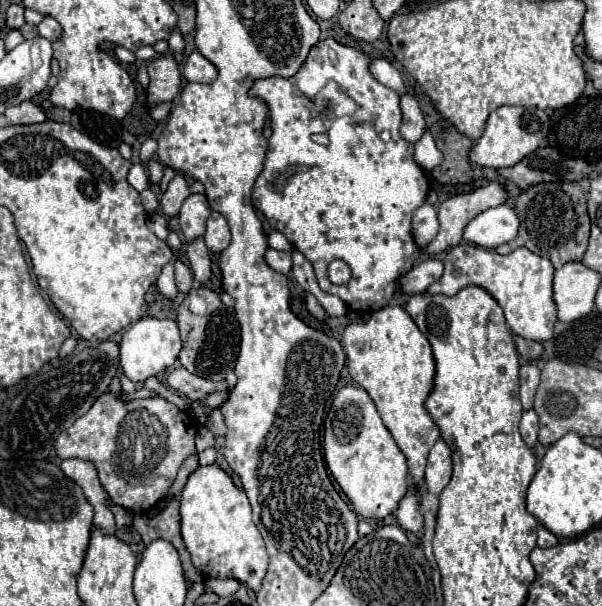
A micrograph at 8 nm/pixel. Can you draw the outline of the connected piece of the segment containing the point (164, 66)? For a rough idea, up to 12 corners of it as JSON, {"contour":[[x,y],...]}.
{"contour":[[174,56],[148,62],[148,104],[174,100],[182,80]]}

